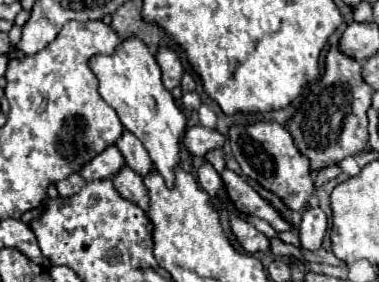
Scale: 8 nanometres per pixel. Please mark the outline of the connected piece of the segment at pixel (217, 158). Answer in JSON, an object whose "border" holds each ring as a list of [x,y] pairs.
{"border":[[[213,149],[213,151],[209,151],[209,153],[205,155],[205,159],[207,159],[219,173],[225,169],[225,153],[223,153],[221,149]]]}

